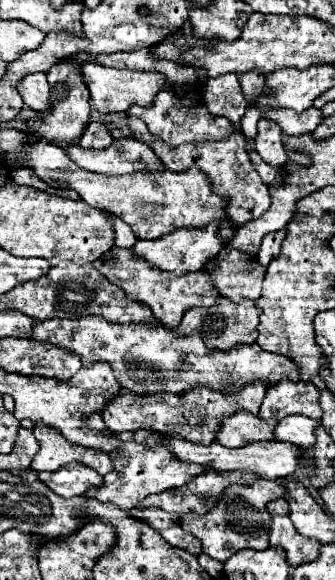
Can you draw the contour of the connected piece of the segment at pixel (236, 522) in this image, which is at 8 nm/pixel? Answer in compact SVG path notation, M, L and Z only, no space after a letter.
M257 480L257 484L251 484L249 488L241 488L241 484L235 484L217 500L215 508L205 514L205 516L195 516L195 514L185 514L181 516L181 528L185 532L197 536L203 542L203 552L219 562L229 560L235 552L243 548L253 548L253 550L265 550L269 548L269 524L271 516L265 512L265 504L269 500L281 498L283 488L277 484L277 480Z

